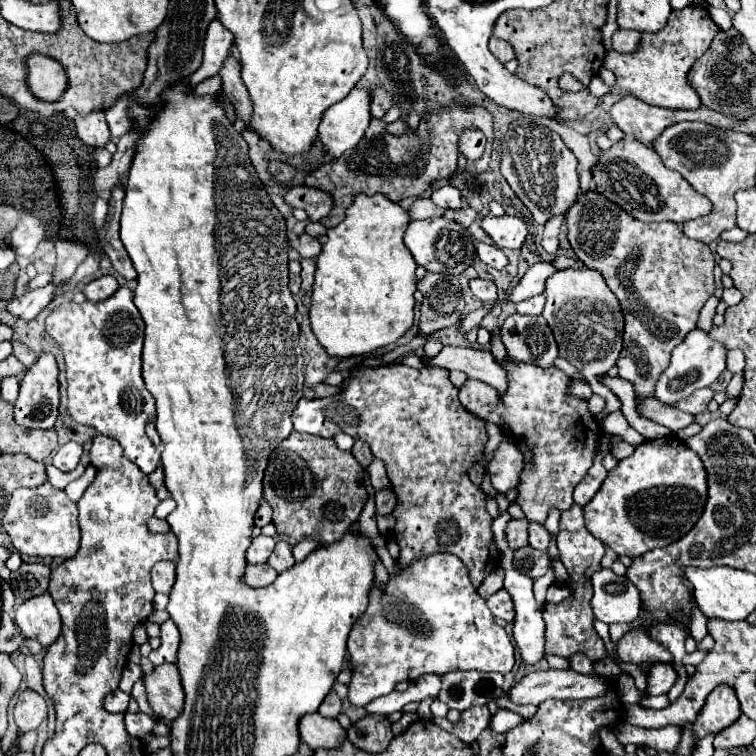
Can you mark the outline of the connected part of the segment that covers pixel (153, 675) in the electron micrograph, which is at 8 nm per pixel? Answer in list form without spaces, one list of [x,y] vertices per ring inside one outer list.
[[[163,663],[143,677],[149,705],[161,719],[173,721],[183,711],[183,687],[175,663]]]

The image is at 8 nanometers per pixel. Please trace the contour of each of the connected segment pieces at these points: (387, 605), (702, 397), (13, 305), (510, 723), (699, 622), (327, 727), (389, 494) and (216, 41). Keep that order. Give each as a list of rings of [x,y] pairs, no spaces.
[[[433,553],[411,565],[395,563],[395,577],[389,577],[385,589],[373,583],[369,593],[367,611],[355,621],[347,649],[353,663],[353,677],[349,683],[349,701],[355,707],[365,707],[369,701],[387,695],[401,681],[415,681],[421,675],[445,675],[447,671],[497,671],[509,673],[515,665],[513,645],[503,627],[493,621],[493,613],[485,605],[485,599],[471,585],[467,567],[451,553]]]
[[[697,389],[695,393],[691,393],[691,397],[683,399],[679,405],[675,405],[677,409],[685,411],[685,413],[691,413],[691,415],[697,415],[701,411],[707,409],[709,401],[713,399],[713,391],[711,389]]]
[[[49,283],[41,289],[35,289],[35,291],[29,291],[17,299],[11,299],[7,309],[15,315],[15,317],[21,317],[21,319],[35,319],[53,299],[55,295],[59,293],[59,289],[63,287],[63,283]]]
[[[499,709],[499,713],[491,719],[489,731],[493,731],[493,733],[507,733],[509,729],[517,727],[521,721],[523,721],[523,717],[519,717],[517,713],[511,713],[507,709]]]
[[[693,595],[693,617],[691,620],[690,631],[694,640],[699,643],[707,634],[707,619],[701,613]]]
[[[319,713],[301,717],[299,733],[301,741],[311,749],[339,749],[347,739],[347,731],[337,723],[337,719],[327,719]]]
[[[391,489],[377,491],[375,493],[375,507],[377,507],[377,515],[381,515],[381,517],[391,515],[391,511],[395,507],[395,493]]]
[[[215,19],[207,29],[205,47],[203,47],[203,51],[205,51],[203,65],[189,77],[191,87],[195,87],[197,83],[201,83],[203,79],[207,79],[211,75],[217,75],[219,69],[223,67],[223,61],[227,59],[227,55],[231,55],[233,45],[235,45],[235,35]]]

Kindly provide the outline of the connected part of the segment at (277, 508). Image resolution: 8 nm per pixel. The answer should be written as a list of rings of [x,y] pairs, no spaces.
[[[293,431],[271,453],[263,479],[263,495],[273,509],[277,533],[295,541],[315,539],[323,545],[341,541],[357,523],[367,501],[361,473],[363,469],[357,459],[351,453],[341,451],[333,439]]]

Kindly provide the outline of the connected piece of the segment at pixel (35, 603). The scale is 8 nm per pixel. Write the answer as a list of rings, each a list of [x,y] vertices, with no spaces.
[[[49,593],[21,603],[15,609],[15,623],[25,637],[39,641],[43,647],[55,643],[61,633],[61,617]]]

